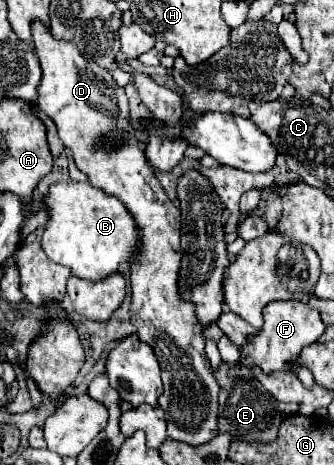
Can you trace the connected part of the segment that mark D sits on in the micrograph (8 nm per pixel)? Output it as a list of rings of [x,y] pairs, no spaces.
[[[33,21],[31,23],[31,35],[33,35],[33,45],[41,61],[43,77],[37,87],[37,105],[45,115],[53,119],[57,125],[59,137],[65,147],[73,151],[73,159],[77,167],[89,175],[91,183],[99,189],[103,189],[107,195],[117,197],[125,209],[131,213],[131,217],[137,223],[139,229],[139,255],[131,261],[131,323],[137,327],[137,335],[141,341],[149,343],[157,355],[157,361],[161,365],[161,375],[163,375],[163,393],[159,395],[159,407],[163,407],[167,415],[167,435],[175,441],[183,441],[189,445],[203,445],[215,437],[215,427],[217,427],[217,395],[219,395],[219,385],[213,377],[211,365],[207,363],[205,357],[205,337],[203,331],[199,331],[199,323],[195,323],[195,313],[191,311],[191,303],[183,303],[177,293],[177,277],[179,277],[179,263],[181,263],[181,249],[179,249],[179,237],[181,237],[181,217],[177,205],[165,195],[161,189],[153,169],[149,167],[145,153],[139,147],[139,141],[135,135],[129,135],[127,141],[119,151],[113,155],[103,155],[101,151],[91,151],[91,145],[101,139],[103,133],[111,131],[115,123],[121,123],[121,127],[127,131],[129,127],[129,105],[127,105],[127,95],[125,89],[115,83],[111,73],[103,67],[99,67],[95,61],[85,59],[79,49],[71,41],[55,39],[53,33],[41,23]]]

